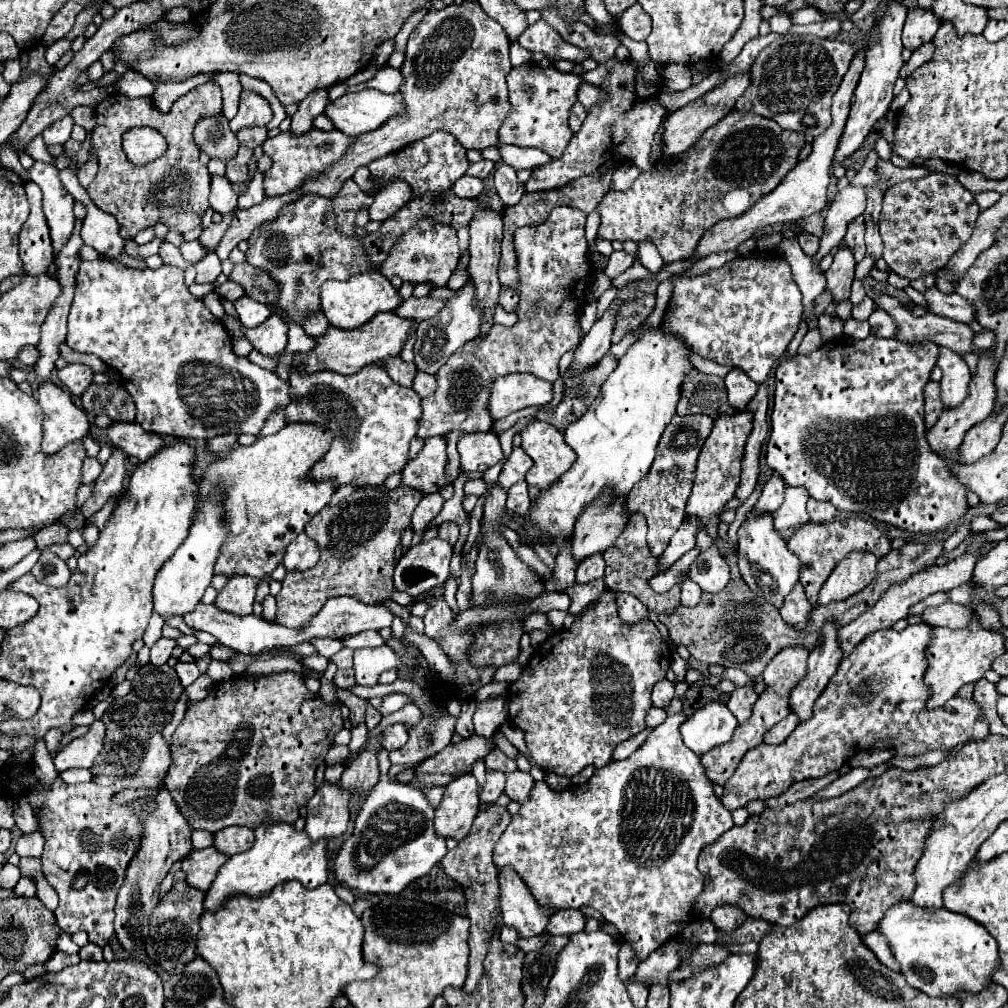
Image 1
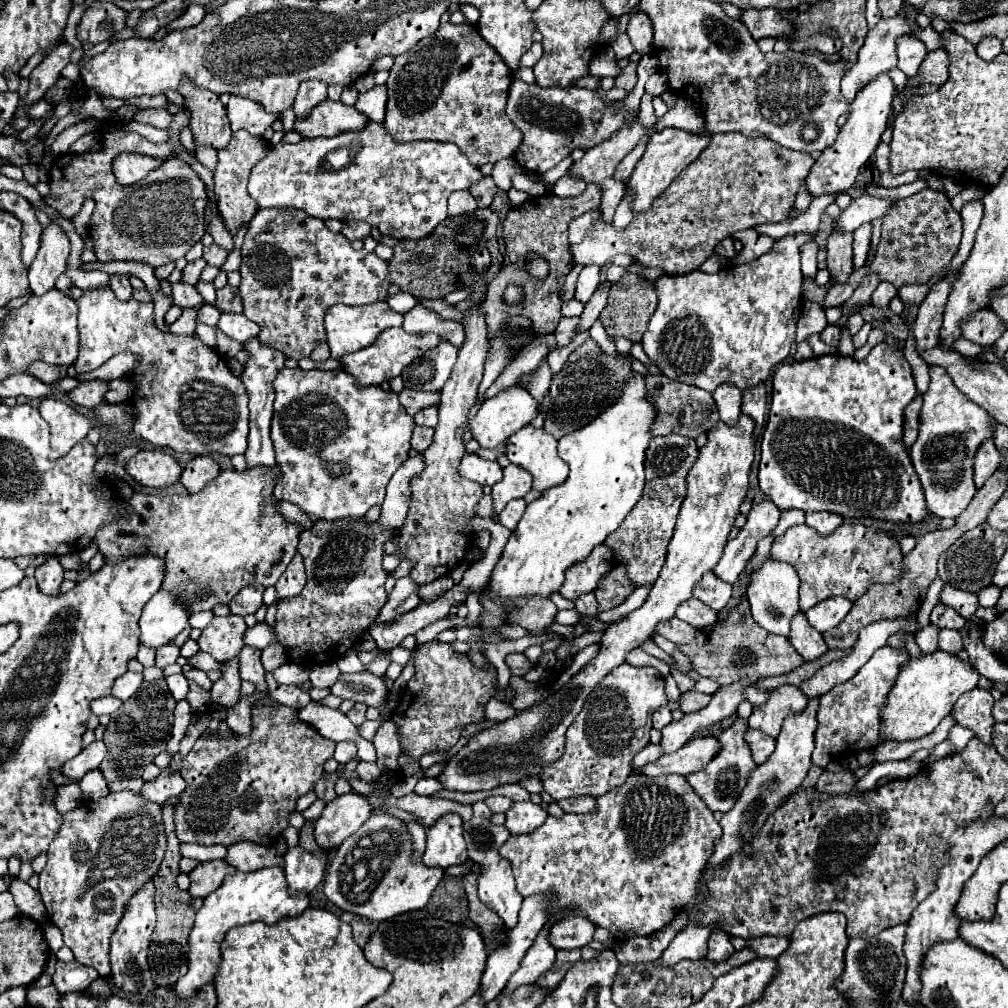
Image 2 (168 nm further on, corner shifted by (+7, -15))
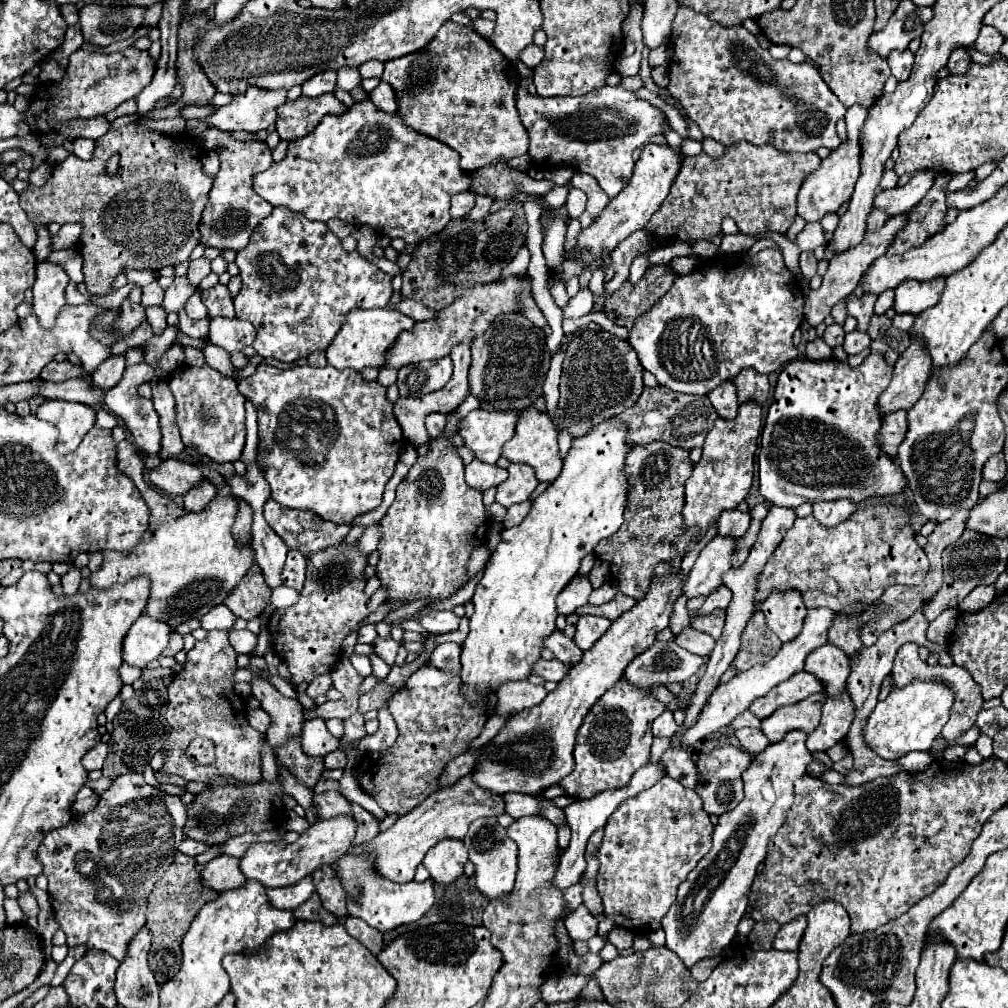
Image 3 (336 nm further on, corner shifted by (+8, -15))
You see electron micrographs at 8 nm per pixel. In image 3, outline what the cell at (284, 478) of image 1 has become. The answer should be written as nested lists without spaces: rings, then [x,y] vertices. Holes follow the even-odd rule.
[[[127,440],[117,444],[117,468],[135,482],[143,500],[147,502],[149,512],[151,512],[149,528],[141,536],[139,544],[129,554],[105,550],[101,568],[91,574],[91,586],[109,588],[115,582],[127,582],[127,580],[137,578],[137,576],[149,576],[151,578],[151,594],[149,594],[149,602],[145,606],[145,614],[157,616],[159,620],[165,620],[171,628],[177,628],[179,624],[187,622],[187,618],[199,620],[205,612],[209,612],[209,608],[221,604],[235,590],[235,586],[241,582],[241,578],[247,574],[247,570],[251,570],[257,564],[253,546],[245,544],[245,548],[243,548],[243,544],[237,544],[237,540],[231,532],[241,498],[237,498],[231,492],[231,486],[225,482],[223,488],[217,492],[217,496],[201,512],[189,512],[189,510],[177,506],[169,496],[161,496],[161,492],[157,492],[149,482],[145,482],[145,466],[137,458],[135,446]]]

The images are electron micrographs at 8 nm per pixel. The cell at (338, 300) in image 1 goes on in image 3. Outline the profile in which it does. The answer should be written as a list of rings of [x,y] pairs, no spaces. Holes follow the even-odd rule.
[[[355,308],[351,310],[335,340],[329,344],[329,348],[325,350],[327,362],[333,368],[345,370],[345,368],[353,368],[353,370],[361,370],[365,366],[373,366],[373,368],[381,368],[385,364],[385,352],[387,348],[395,342],[395,336],[403,330],[413,328],[413,320],[405,314],[401,314],[399,310],[391,310],[391,308],[383,308],[383,310],[363,310],[363,308]]]

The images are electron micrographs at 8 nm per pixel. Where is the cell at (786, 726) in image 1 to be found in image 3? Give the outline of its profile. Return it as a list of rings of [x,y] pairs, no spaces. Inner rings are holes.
[[[741,728],[735,732],[735,736],[739,738],[743,750],[747,750],[749,754],[757,756],[759,752],[763,752],[769,746],[767,736],[761,730],[753,730],[753,728]]]

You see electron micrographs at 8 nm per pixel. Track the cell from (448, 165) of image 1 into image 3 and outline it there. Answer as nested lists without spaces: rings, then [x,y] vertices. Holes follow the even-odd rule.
[[[363,100],[363,102],[355,102],[345,112],[345,116],[323,116],[323,120],[319,122],[319,126],[309,136],[303,136],[303,138],[297,138],[297,140],[289,142],[289,154],[281,162],[273,162],[265,172],[255,174],[255,178],[253,178],[253,190],[261,198],[265,198],[271,206],[287,206],[293,212],[303,212],[311,220],[327,222],[329,218],[339,218],[339,220],[349,222],[349,224],[367,224],[367,226],[371,226],[379,234],[385,234],[389,238],[403,238],[407,244],[415,244],[415,242],[427,240],[429,236],[433,236],[433,234],[441,232],[441,228],[445,228],[445,224],[451,218],[449,216],[449,200],[451,200],[453,194],[471,190],[471,180],[473,178],[471,178],[469,172],[461,172],[459,160],[461,160],[461,156],[453,148],[445,146],[443,142],[439,142],[435,138],[429,138],[429,136],[423,136],[419,132],[413,132],[411,128],[407,128],[403,124],[401,116],[379,112],[369,100]]]

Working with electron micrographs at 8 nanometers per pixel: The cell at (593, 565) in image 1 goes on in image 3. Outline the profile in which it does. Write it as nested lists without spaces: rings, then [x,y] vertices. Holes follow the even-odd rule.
[[[583,614],[583,616],[579,616],[577,632],[575,632],[573,640],[581,650],[589,650],[609,630],[609,626],[611,626],[611,622],[603,616]]]

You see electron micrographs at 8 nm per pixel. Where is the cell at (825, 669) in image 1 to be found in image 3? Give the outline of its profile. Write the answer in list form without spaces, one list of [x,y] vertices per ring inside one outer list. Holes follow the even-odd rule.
[[[791,730],[781,742],[769,744],[743,772],[745,798],[727,814],[719,816],[713,832],[713,846],[679,886],[677,900],[663,918],[667,948],[673,950],[687,968],[711,956],[719,956],[737,934],[737,924],[747,908],[747,892],[757,874],[757,866],[767,854],[767,844],[779,830],[785,812],[793,804],[793,782],[807,772],[813,760],[805,746],[805,732]]]

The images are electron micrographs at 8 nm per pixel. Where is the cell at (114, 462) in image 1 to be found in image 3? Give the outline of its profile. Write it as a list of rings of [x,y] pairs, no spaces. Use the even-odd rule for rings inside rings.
[[[141,362],[141,364],[137,364],[137,366],[127,368],[125,374],[123,374],[123,378],[121,378],[121,382],[105,394],[105,404],[107,404],[107,408],[109,408],[115,416],[119,416],[119,418],[125,422],[125,426],[129,428],[129,432],[131,432],[133,438],[135,438],[135,446],[137,446],[141,452],[145,452],[145,454],[157,454],[157,452],[161,450],[159,416],[157,416],[157,412],[155,412],[151,400],[145,400],[145,398],[137,396],[137,386],[143,384],[143,382],[151,382],[153,376],[155,376],[153,368],[151,368],[149,364],[145,364],[145,362]]]

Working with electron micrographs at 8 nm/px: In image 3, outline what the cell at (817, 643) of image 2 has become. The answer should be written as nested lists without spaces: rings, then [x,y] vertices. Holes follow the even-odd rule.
[[[827,642],[807,656],[805,672],[811,672],[823,680],[825,692],[833,696],[845,690],[845,680],[849,676],[849,658],[845,652]]]

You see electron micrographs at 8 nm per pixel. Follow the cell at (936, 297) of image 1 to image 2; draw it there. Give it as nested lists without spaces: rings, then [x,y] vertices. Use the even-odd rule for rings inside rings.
[[[990,308],[974,314],[962,324],[962,336],[980,346],[992,346],[1004,332],[1006,324],[1002,324],[1002,320],[998,320],[998,316],[990,312]]]

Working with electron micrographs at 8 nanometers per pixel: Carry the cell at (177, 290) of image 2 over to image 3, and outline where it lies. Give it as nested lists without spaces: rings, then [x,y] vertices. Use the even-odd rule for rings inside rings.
[[[195,292],[195,294],[187,300],[185,312],[187,312],[189,318],[205,318],[205,316],[207,316],[207,308],[205,308],[205,304],[203,304],[199,292]]]

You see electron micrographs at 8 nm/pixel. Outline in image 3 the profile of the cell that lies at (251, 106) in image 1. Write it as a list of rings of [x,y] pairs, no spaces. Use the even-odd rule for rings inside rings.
[[[247,88],[245,94],[235,96],[231,104],[217,108],[203,122],[219,130],[267,130],[277,120],[277,106],[285,104],[287,92],[265,92],[261,88]]]

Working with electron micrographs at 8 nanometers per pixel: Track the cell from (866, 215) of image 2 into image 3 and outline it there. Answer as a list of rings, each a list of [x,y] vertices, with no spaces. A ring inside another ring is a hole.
[[[939,168],[921,170],[911,178],[909,184],[891,190],[881,190],[879,194],[875,194],[873,208],[885,212],[887,216],[897,216],[897,212],[907,212],[909,208],[913,208],[913,204],[917,204],[925,196],[925,192],[929,192],[929,188],[933,186],[933,178],[939,172],[941,172]]]

